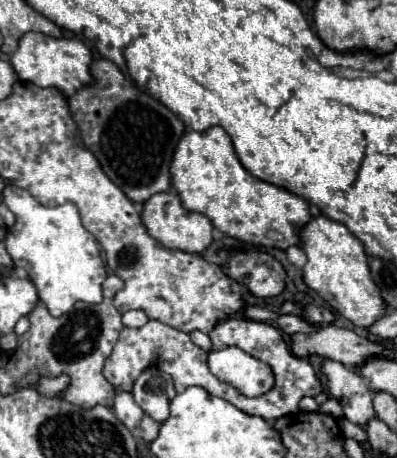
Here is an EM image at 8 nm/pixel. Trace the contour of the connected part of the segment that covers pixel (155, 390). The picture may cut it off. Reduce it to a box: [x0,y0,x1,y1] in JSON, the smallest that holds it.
[134,367,174,423]

